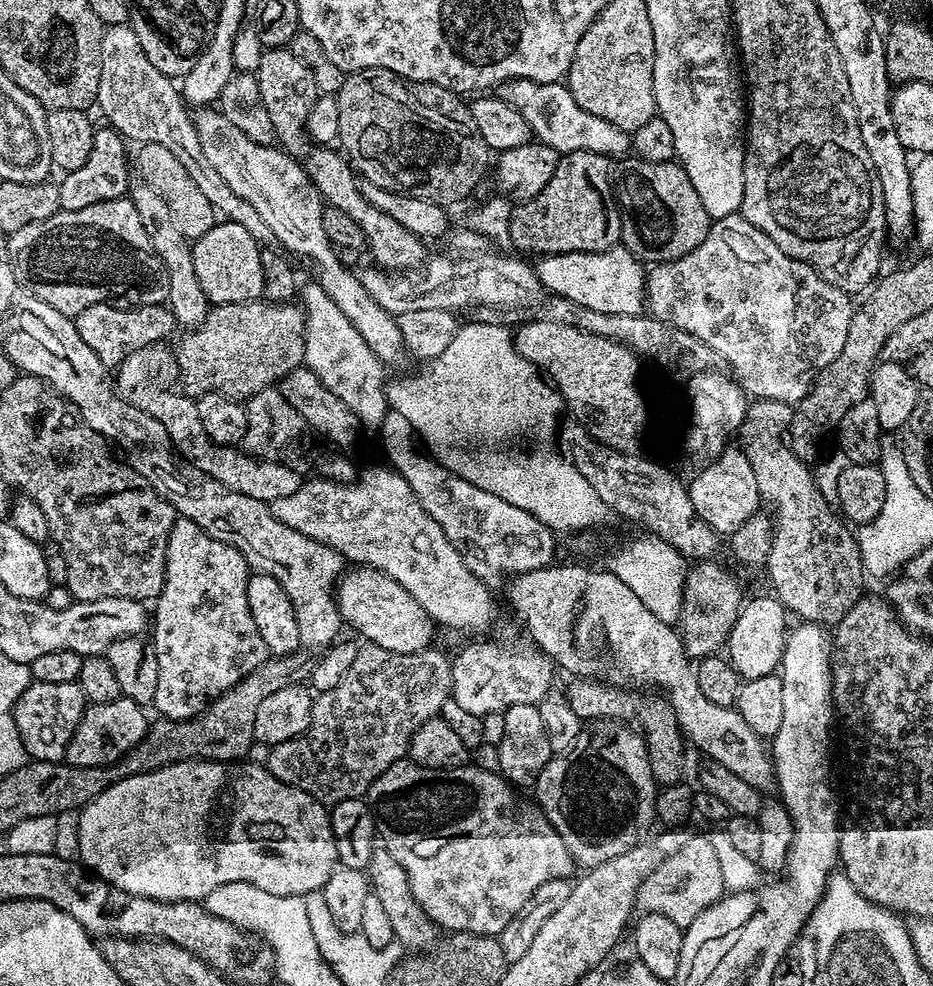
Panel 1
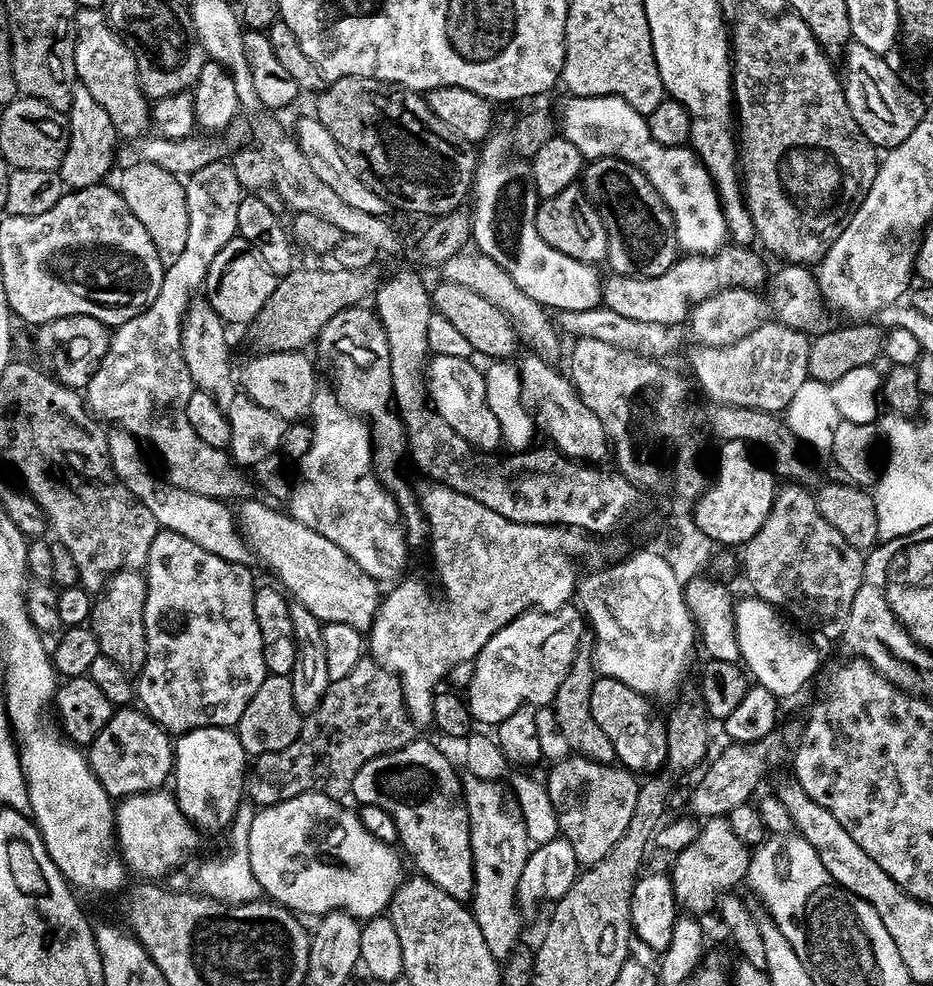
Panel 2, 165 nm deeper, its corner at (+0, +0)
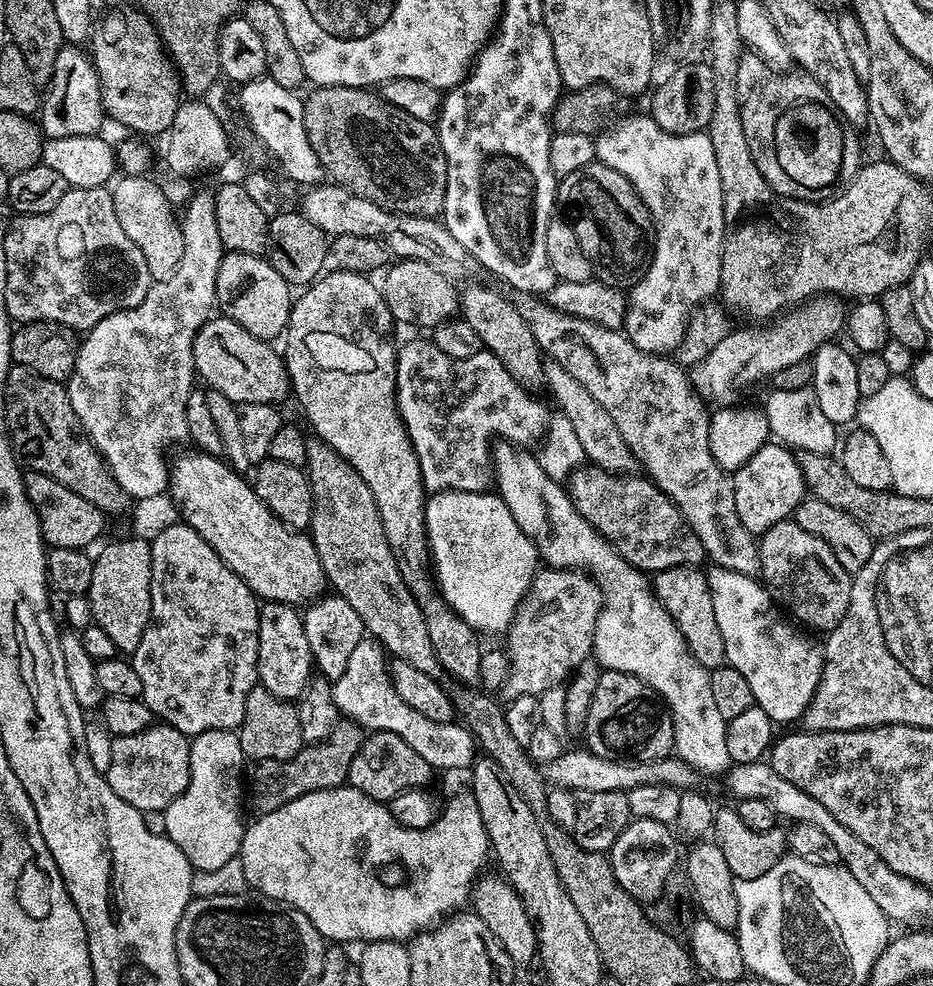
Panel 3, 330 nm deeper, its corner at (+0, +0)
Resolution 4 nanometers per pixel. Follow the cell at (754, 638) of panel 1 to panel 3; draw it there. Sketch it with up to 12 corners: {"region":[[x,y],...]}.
{"region":[[699,567],[655,573],[652,591],[706,669],[726,646]]}

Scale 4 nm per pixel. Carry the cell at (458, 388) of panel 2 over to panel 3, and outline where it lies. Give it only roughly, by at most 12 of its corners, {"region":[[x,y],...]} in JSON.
{"region":[[491,449],[494,488],[554,568],[604,601],[601,669],[656,691],[675,755],[732,764],[709,669],[649,577],[578,514],[531,451]]}

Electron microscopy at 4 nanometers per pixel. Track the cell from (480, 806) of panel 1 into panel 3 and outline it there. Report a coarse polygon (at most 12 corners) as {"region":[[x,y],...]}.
{"region":[[372,732],[347,783],[387,802],[434,770],[398,734]]}

